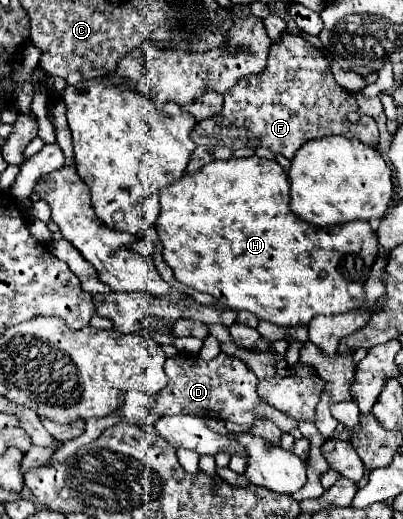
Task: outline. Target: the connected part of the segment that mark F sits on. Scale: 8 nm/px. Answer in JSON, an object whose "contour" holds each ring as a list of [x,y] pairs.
{"contour":[[[284,30],[284,34],[270,44],[266,70],[242,78],[242,82],[226,90],[222,114],[198,122],[192,130],[192,140],[196,144],[228,146],[232,150],[264,146],[288,160],[292,160],[302,144],[332,134],[358,138],[360,142],[378,148],[378,128],[374,118],[362,116],[358,122],[346,118],[346,114],[356,108],[354,94],[334,80],[330,64],[322,52],[304,38]]]}

